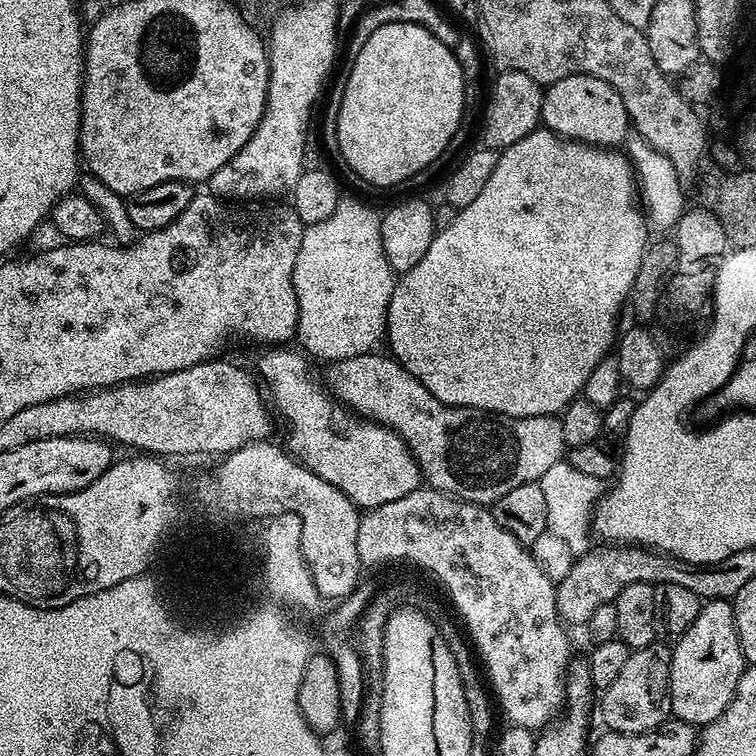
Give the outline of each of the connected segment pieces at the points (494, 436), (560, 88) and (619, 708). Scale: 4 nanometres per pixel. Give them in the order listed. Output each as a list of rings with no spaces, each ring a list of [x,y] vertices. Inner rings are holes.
[[[391,355],[355,356],[329,363],[326,384],[345,408],[392,429],[412,451],[421,477],[431,487],[472,504],[491,506],[502,494],[518,486],[535,484],[566,456],[559,415],[512,419],[478,412],[474,408],[451,408],[438,402]]]
[[[574,73],[543,89],[544,101],[540,106],[543,127],[563,136],[565,140],[579,140],[598,148],[615,149],[623,145],[630,133],[630,121],[622,98],[602,78]]]
[[[657,642],[645,648],[631,649],[622,666],[618,678],[603,689],[598,700],[598,712],[604,719],[604,728],[610,732],[622,734],[642,734],[655,732],[665,720],[669,719],[672,710],[670,698],[670,666],[672,665],[672,648],[663,642]]]

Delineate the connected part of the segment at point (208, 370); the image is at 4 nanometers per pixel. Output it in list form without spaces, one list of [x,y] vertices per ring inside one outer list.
[[[220,359],[203,360],[186,370],[167,372],[165,376],[87,394],[60,396],[54,400],[54,436],[91,434],[112,442],[121,440],[132,450],[161,458],[200,456],[203,452],[219,457],[247,444],[267,441],[271,437],[268,435],[272,432],[273,417],[266,407],[261,385],[249,369],[248,373]]]

